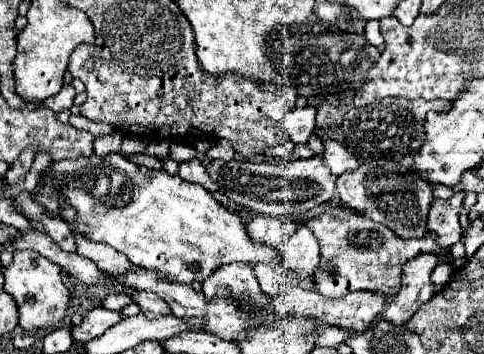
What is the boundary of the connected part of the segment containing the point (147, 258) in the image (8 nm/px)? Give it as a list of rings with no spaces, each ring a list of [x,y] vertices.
[[[120,153],[108,157],[78,157],[76,161],[54,161],[52,173],[64,181],[66,193],[52,197],[48,185],[32,193],[48,215],[62,217],[60,205],[68,201],[78,213],[76,231],[92,241],[106,243],[124,253],[134,265],[158,271],[168,281],[192,283],[204,281],[224,263],[270,263],[278,259],[278,249],[254,243],[238,213],[224,209],[212,193],[200,185],[168,175],[164,169],[154,171],[124,159]]]

